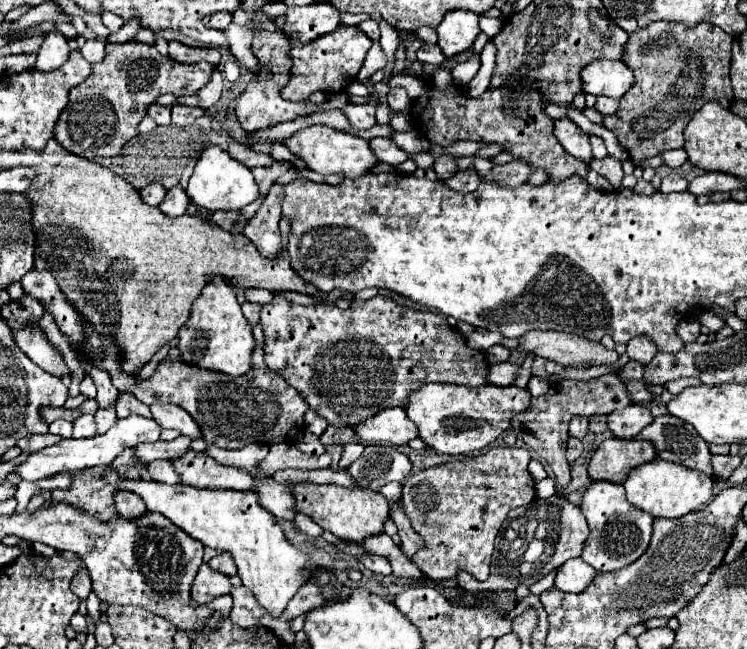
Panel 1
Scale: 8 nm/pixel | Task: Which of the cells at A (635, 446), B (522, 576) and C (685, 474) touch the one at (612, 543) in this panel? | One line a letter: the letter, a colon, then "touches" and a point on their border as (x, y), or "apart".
A: touches (607, 480)
B: touches (588, 528)
C: touches (633, 504)

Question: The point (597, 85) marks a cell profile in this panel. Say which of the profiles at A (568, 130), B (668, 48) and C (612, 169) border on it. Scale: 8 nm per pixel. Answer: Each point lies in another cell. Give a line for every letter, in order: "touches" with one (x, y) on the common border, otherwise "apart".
A: apart
B: touches (633, 77)
C: apart

